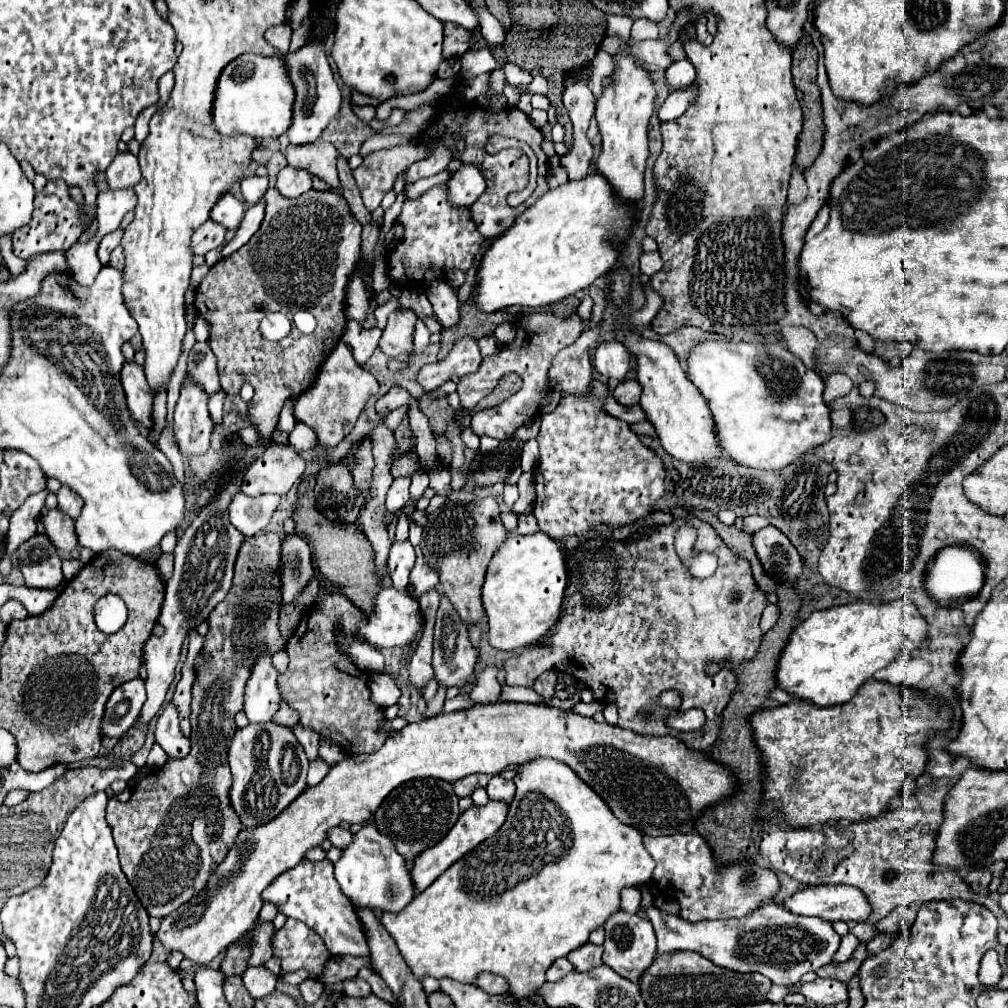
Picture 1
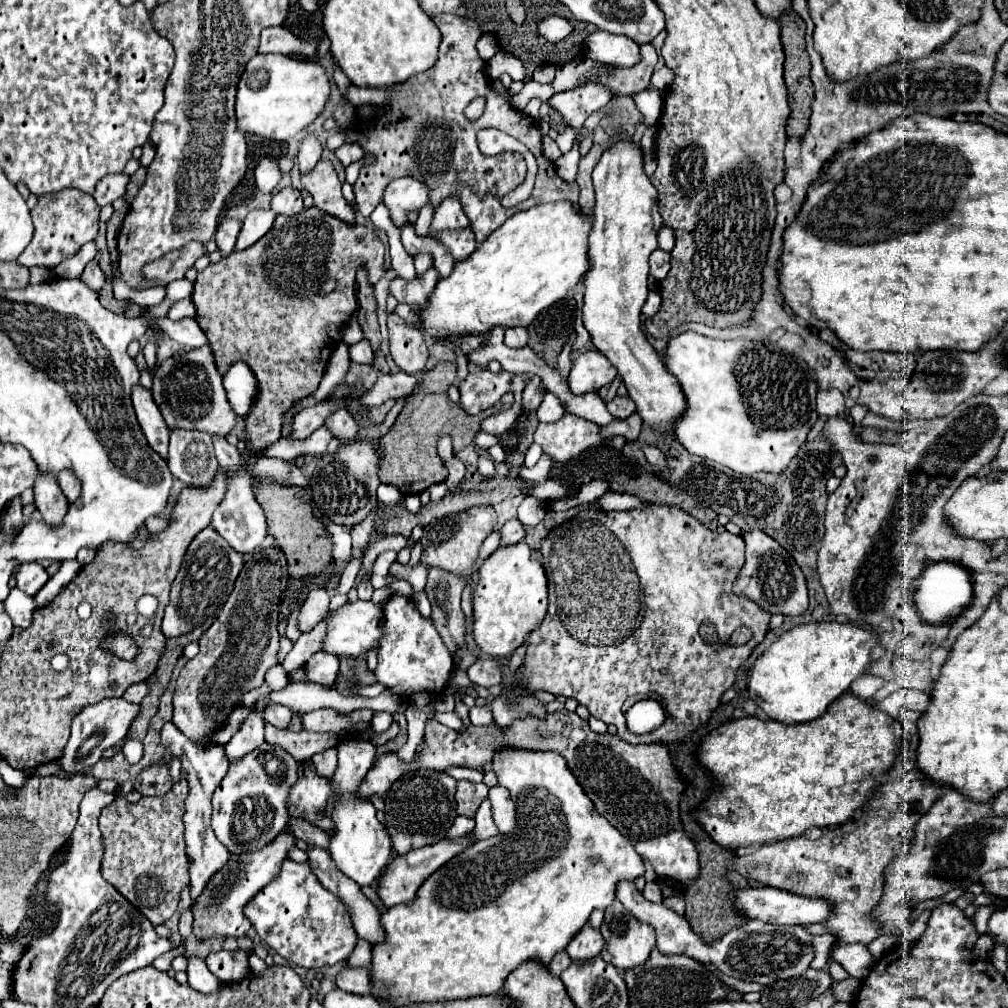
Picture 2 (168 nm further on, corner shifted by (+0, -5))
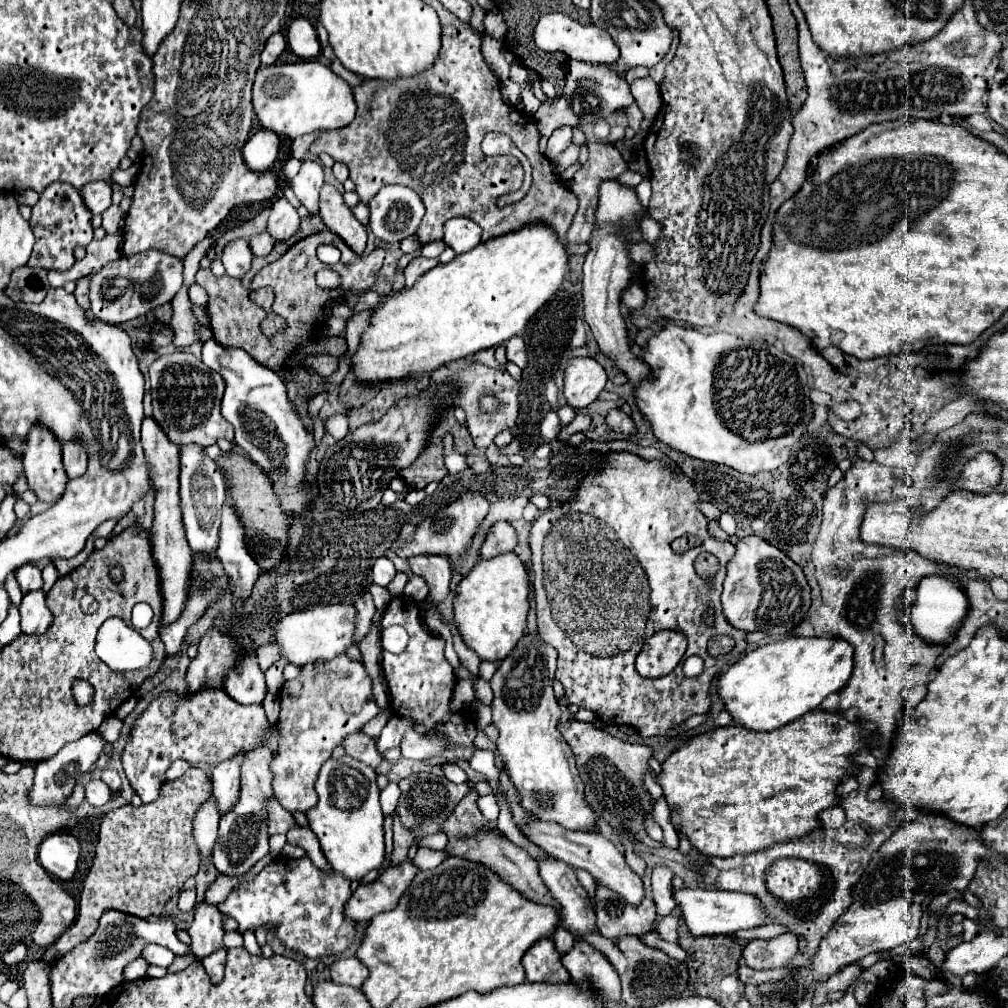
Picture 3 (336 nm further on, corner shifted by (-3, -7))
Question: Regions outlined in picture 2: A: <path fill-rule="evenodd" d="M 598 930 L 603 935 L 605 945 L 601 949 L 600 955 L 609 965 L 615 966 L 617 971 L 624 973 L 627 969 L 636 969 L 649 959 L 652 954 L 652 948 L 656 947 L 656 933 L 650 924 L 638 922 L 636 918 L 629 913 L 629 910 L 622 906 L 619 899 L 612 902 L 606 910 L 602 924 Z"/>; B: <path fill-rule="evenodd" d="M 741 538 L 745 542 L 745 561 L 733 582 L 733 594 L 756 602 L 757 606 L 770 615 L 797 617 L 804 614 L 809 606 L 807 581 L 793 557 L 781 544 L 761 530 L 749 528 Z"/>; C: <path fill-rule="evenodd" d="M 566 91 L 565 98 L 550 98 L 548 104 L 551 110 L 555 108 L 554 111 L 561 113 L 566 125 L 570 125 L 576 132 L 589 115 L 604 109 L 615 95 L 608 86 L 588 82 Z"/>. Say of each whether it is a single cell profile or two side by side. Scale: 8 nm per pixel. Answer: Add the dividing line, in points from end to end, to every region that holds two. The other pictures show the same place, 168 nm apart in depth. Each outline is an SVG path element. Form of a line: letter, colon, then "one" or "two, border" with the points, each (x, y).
A: one
B: one
C: one

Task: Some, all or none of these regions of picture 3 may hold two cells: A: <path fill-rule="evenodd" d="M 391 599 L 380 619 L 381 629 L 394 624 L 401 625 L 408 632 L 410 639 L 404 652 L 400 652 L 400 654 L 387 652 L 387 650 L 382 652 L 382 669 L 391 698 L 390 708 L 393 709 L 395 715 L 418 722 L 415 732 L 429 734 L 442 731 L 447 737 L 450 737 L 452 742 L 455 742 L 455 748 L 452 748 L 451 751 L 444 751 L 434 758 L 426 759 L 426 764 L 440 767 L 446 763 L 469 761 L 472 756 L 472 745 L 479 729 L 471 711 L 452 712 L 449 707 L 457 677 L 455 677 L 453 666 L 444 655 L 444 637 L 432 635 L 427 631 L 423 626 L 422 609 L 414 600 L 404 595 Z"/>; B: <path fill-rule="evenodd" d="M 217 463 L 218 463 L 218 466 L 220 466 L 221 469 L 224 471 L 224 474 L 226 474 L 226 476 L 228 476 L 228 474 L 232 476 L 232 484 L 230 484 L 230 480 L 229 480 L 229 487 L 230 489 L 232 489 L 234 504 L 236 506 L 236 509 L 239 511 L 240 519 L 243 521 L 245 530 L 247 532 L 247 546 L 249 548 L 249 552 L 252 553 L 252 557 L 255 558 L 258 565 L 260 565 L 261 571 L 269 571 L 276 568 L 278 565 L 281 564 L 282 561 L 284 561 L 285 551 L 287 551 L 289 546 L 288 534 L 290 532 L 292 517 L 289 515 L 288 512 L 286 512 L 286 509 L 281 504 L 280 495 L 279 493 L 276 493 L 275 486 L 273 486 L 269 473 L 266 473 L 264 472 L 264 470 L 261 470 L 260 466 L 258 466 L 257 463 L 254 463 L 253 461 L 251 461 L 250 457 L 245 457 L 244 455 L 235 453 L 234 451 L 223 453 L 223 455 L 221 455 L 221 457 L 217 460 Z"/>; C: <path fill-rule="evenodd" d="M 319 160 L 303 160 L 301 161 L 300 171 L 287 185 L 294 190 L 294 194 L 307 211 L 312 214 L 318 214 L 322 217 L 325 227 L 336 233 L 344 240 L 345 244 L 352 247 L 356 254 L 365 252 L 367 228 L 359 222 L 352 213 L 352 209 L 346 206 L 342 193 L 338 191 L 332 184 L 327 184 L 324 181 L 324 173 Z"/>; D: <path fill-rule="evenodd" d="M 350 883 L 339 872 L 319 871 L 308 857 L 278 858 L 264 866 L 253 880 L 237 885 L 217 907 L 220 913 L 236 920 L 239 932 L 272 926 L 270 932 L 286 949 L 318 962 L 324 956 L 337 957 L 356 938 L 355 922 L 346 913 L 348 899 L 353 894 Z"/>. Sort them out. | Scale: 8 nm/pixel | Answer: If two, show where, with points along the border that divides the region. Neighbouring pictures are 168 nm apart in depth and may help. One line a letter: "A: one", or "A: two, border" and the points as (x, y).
A: one
B: one
C: two, border (325, 183), (318, 192), (318, 213)
D: one

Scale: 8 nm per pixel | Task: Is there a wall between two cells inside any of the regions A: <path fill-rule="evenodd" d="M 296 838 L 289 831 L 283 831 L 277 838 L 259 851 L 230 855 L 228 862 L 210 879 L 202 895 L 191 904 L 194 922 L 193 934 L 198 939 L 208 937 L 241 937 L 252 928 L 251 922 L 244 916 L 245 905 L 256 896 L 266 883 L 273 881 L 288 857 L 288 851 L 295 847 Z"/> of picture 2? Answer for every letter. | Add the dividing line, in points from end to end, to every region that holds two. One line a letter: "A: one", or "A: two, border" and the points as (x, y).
A: one

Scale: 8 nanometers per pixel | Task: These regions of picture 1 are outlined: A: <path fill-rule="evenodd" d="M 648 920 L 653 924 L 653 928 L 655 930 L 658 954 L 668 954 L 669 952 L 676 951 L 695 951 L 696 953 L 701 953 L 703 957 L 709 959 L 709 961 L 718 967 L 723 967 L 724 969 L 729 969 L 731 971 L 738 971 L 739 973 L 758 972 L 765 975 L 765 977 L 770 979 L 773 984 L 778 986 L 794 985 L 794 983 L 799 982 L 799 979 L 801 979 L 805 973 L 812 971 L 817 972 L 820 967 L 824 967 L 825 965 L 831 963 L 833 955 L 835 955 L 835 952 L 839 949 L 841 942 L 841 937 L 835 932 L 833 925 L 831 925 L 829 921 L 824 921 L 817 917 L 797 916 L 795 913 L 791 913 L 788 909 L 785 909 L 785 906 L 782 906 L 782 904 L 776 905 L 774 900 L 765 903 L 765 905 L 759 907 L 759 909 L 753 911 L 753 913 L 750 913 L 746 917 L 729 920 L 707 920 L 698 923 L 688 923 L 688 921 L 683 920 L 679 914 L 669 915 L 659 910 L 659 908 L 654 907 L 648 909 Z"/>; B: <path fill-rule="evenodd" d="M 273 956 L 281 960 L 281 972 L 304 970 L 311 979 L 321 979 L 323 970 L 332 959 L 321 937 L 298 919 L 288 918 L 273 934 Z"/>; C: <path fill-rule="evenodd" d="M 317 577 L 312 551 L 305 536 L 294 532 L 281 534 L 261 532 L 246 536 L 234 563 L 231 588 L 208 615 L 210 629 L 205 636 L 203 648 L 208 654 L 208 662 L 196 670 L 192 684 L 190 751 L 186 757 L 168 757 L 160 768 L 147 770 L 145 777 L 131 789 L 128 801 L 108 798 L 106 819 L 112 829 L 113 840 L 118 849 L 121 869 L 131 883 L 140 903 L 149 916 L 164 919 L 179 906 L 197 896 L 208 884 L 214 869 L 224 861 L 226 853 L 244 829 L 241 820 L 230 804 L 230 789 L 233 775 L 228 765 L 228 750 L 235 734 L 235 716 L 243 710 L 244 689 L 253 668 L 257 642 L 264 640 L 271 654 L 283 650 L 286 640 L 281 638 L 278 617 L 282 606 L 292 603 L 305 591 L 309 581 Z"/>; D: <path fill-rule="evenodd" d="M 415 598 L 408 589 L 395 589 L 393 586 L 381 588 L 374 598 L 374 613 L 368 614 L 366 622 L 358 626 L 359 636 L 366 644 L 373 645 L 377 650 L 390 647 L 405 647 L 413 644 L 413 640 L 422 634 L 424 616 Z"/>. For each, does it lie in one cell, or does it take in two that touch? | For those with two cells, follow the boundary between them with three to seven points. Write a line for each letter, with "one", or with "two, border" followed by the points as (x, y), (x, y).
A: one
B: one
C: two, border (282, 534), (278, 565), (279, 592), (282, 605)
D: one

